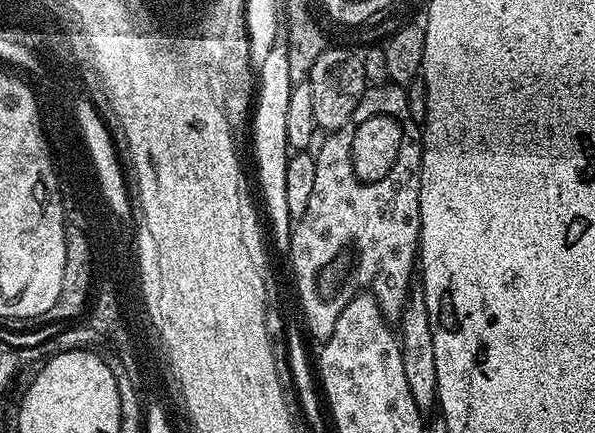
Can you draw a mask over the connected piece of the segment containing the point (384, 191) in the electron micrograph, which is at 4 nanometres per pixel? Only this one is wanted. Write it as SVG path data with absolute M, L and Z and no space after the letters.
M386 83L366 88L361 101L346 123L371 121L379 113L397 113L397 119L407 119L401 123L405 131L401 157L383 181L383 185L361 187L355 183L349 159L345 157L349 149L349 127L339 127L321 141L319 148L331 155L315 155L315 187L307 203L307 211L296 218L289 235L288 260L291 262L291 279L309 279L321 263L331 257L339 245L359 235L361 243L361 265L359 265L359 288L371 290L377 299L381 313L387 319L400 318L405 300L409 298L411 282L415 277L415 266L419 261L421 244L421 212L419 211L419 191L421 190L421 135L422 126L411 115L409 94L402 86Z

